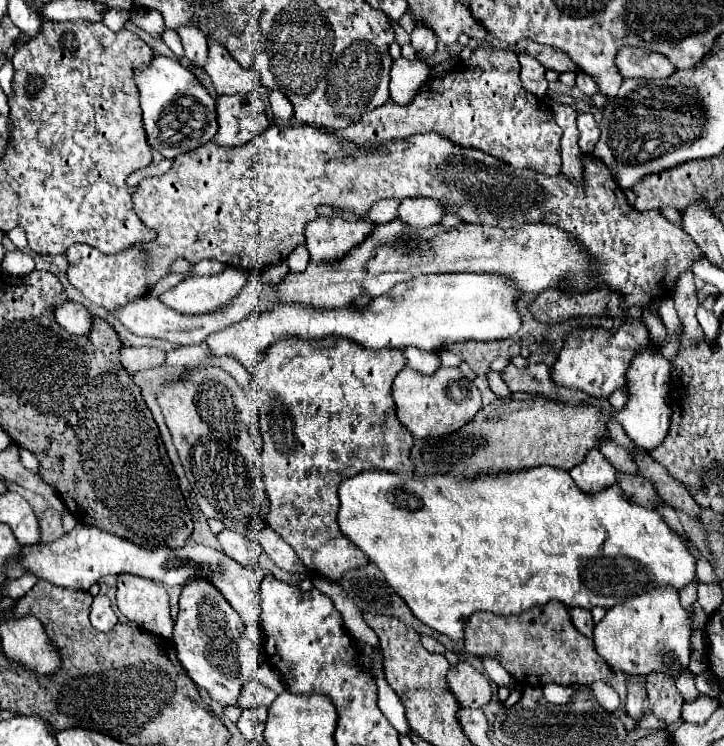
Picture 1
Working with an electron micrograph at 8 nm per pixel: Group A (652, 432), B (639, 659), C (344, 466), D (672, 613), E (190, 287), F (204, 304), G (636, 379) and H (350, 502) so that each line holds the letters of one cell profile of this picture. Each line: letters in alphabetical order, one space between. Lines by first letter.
A G
B D
C
E F
H

